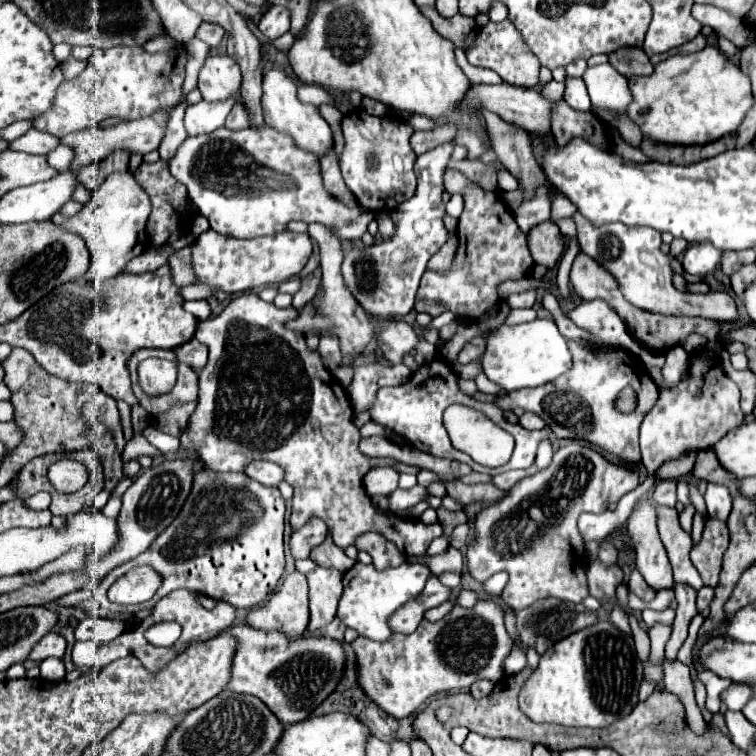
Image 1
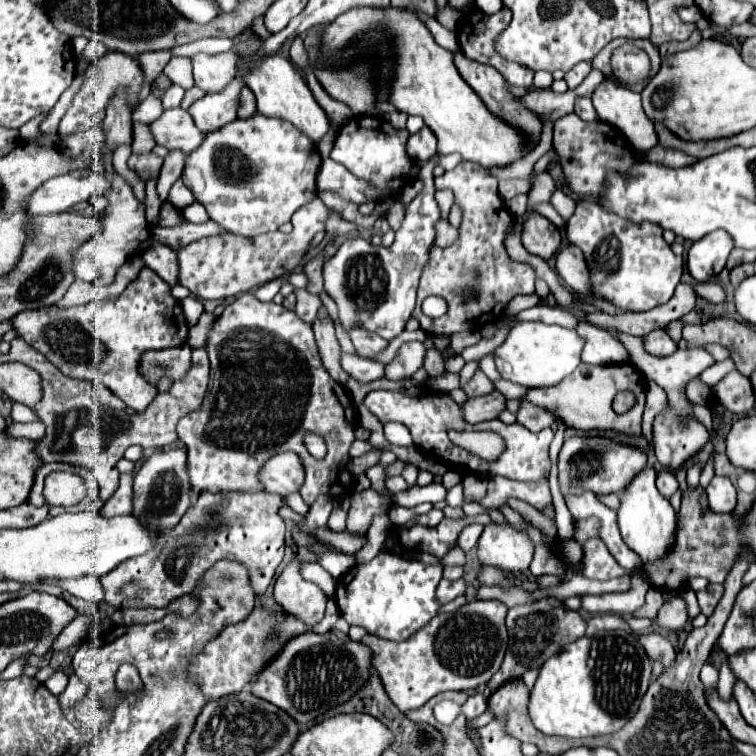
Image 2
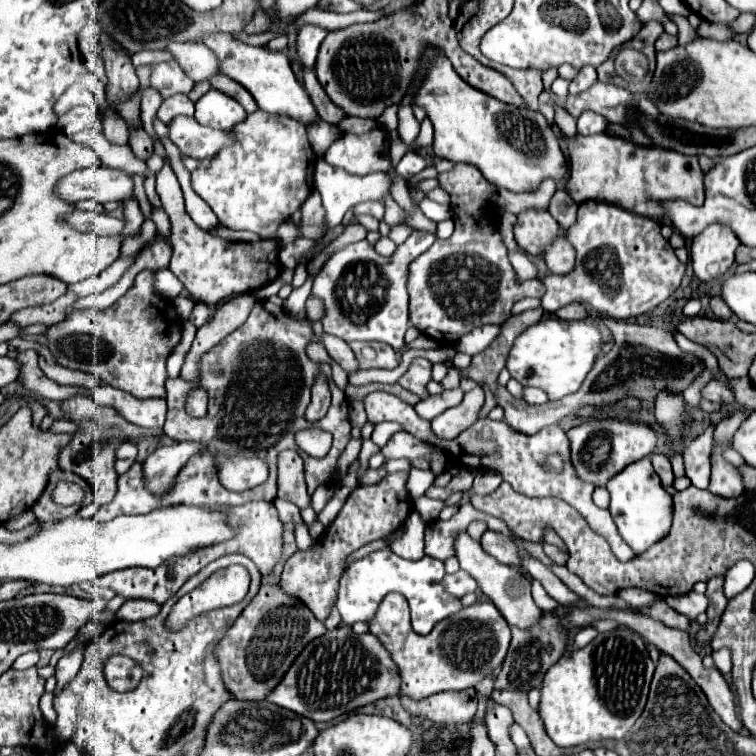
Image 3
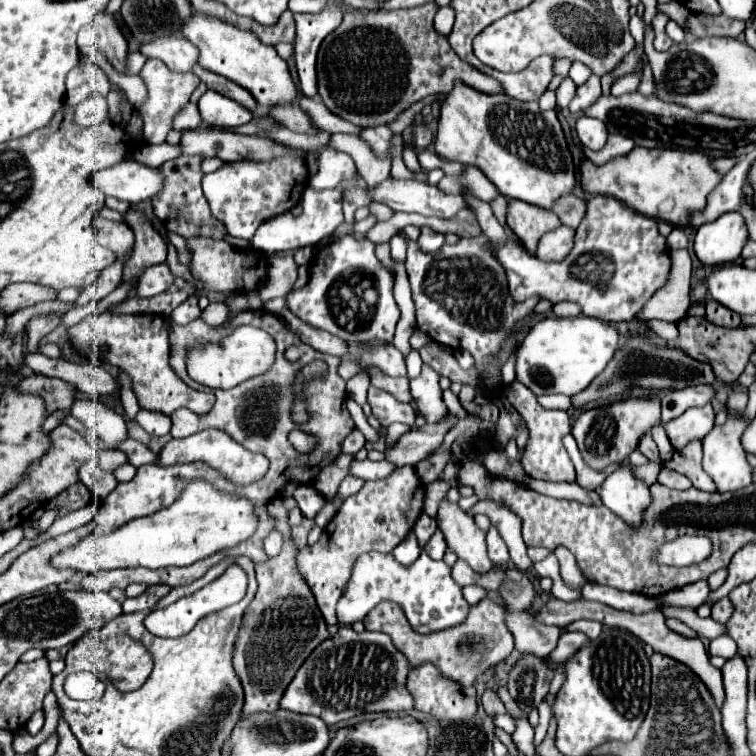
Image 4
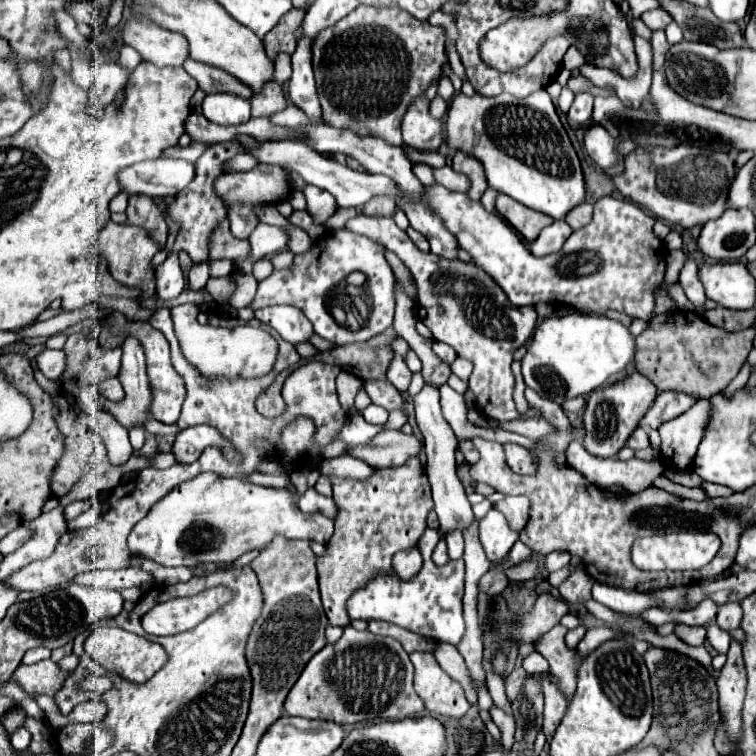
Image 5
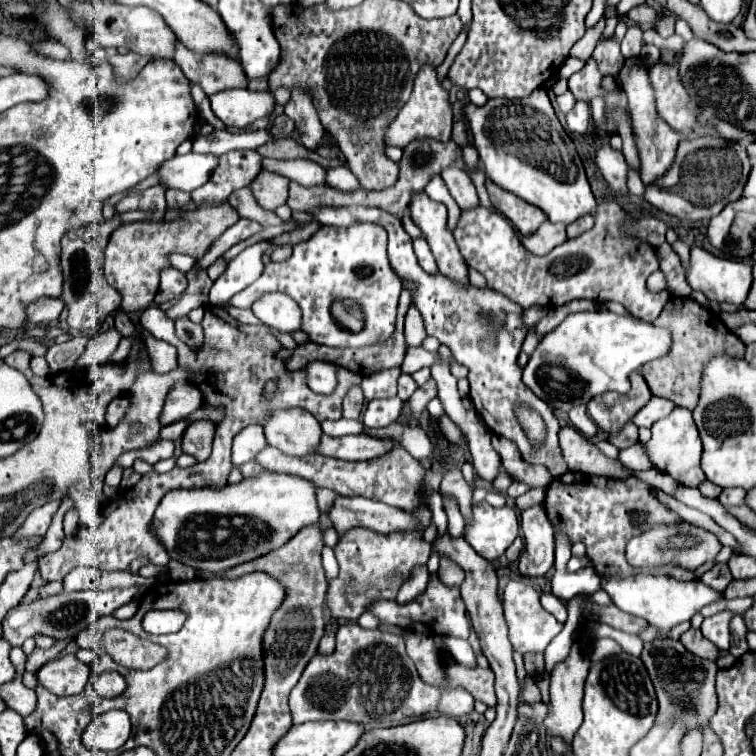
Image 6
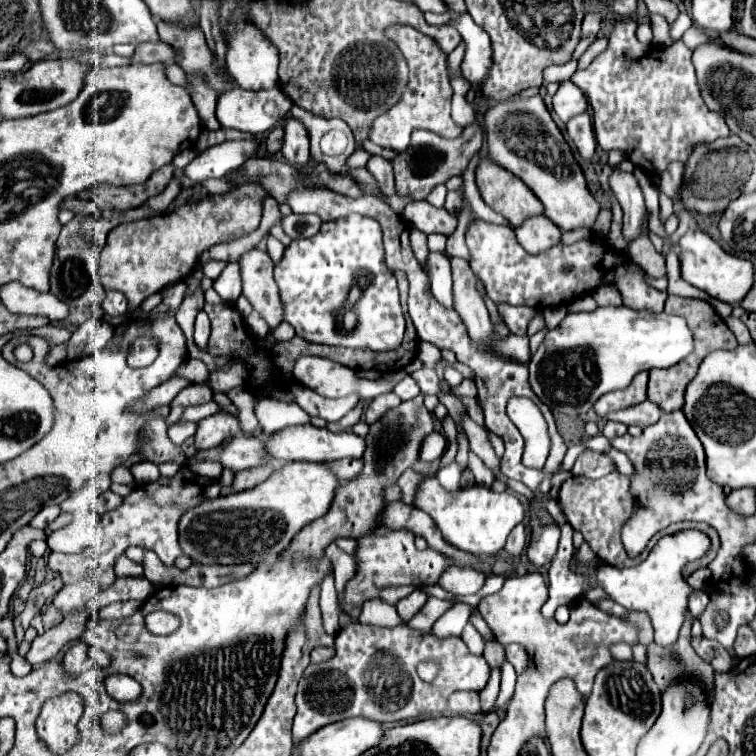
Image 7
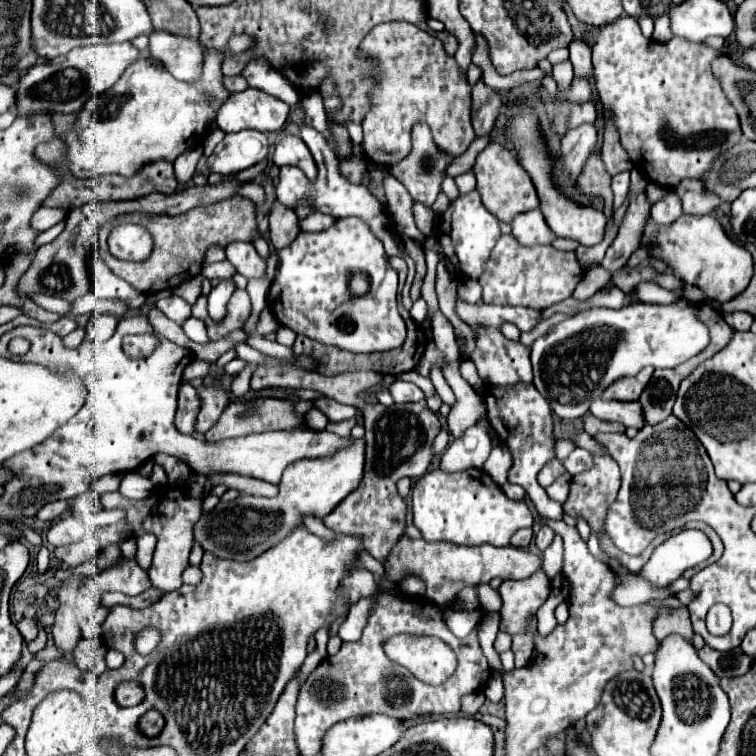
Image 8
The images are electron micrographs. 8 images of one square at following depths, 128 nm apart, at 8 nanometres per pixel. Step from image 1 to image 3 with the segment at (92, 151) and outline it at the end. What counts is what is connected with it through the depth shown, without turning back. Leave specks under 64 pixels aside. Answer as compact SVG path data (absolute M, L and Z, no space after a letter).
M176 116L176 120L168 124L168 138L178 146L182 154L198 160L216 154L222 146L232 144L230 132L206 128L192 116Z

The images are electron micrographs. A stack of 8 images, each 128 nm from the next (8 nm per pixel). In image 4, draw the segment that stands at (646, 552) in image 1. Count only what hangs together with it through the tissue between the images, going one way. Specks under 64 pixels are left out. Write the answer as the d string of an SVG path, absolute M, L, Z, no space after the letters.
M632 464L608 474L596 492L602 496L604 506L616 512L616 516L620 516L630 528L640 528L644 522L644 512L652 502L650 486L632 476Z

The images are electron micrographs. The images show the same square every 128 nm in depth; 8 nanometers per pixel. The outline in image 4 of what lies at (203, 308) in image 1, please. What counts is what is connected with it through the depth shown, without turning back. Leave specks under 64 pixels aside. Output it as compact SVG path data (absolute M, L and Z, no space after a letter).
M210 302L210 304L202 310L200 318L202 318L206 324L210 324L210 326L220 326L220 324L228 318L228 308L226 308L226 304Z

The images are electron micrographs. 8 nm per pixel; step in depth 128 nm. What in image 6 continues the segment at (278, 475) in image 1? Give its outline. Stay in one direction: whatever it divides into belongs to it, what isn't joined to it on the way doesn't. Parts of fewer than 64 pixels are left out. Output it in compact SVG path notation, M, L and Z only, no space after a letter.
M336 498L336 504L328 510L328 518L332 520L332 528L342 534L354 526L366 526L374 532L396 532L414 528L416 520L412 514L376 502L368 498Z

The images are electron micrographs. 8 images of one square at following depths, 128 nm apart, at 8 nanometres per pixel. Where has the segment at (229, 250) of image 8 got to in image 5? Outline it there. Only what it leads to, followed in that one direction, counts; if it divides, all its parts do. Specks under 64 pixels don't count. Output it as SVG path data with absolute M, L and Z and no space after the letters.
M270 306L270 308L260 308L254 314L260 322L270 324L290 344L308 342L314 334L310 320L294 306Z

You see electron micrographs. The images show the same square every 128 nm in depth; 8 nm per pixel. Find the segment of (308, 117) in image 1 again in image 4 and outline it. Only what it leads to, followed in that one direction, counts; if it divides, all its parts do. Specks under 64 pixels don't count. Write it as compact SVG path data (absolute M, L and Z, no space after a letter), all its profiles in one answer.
M196 14L182 28L184 36L200 50L200 66L226 76L228 80L246 88L258 102L262 110L270 110L280 104L296 102L298 90L292 82L288 64L276 54L272 46L262 44L252 32L242 32L232 24L216 20L212 16Z

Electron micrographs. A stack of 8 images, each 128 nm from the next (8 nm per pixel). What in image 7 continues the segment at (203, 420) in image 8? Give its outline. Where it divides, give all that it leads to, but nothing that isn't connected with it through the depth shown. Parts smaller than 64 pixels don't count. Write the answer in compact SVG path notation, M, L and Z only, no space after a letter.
M188 422L188 424L174 424L174 426L168 428L168 438L172 440L172 444L180 446L186 438L194 436L194 432L196 432L196 424L192 424L192 422Z

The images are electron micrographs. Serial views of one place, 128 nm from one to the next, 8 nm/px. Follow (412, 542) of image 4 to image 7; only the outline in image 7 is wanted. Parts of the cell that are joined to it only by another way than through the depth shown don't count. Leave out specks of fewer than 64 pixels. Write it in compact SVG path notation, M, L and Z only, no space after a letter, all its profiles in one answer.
M422 588L414 590L412 594L408 594L404 600L398 600L396 602L396 610L398 610L398 616L408 622L416 612L420 612L420 608L426 604L426 592Z

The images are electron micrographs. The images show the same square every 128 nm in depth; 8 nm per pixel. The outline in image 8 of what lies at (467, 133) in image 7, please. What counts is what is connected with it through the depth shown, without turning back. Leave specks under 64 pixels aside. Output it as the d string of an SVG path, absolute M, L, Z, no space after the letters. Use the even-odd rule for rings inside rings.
M478 82L472 88L472 126L476 136L486 136L490 134L496 116L498 116L498 108L500 108L500 96L496 90L484 86L482 82ZM416 124L412 128L412 152L404 160L400 160L400 164L392 166L392 174L396 180L400 180L406 186L406 190L414 200L422 202L424 206L432 206L432 202L440 194L442 180L446 178L446 168L452 164L452 160L454 156L448 156L446 152L440 152L436 148L430 128L426 124Z

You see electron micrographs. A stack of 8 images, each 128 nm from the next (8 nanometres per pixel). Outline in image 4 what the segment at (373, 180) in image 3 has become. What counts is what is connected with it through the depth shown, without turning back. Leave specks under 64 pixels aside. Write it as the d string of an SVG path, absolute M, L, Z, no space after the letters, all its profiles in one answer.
M306 188L302 196L302 206L304 206L304 212L300 216L292 216L290 212L286 212L286 214L274 216L272 220L266 220L264 224L260 224L260 228L256 230L250 242L252 248L262 250L266 254L274 254L274 252L298 250L304 246L314 246L326 236L332 236L334 230L342 224L342 190L338 188L322 190L322 192Z

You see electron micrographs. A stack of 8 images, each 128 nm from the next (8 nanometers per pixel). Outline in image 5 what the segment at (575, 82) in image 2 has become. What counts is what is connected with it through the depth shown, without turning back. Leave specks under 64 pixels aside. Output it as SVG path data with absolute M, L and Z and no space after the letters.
M588 92L578 94L578 96L574 98L574 104L572 104L570 112L568 112L568 118L570 118L572 122L584 126L584 124L588 124L588 120L592 118L592 106L594 106L594 96L592 96L592 94L588 94Z

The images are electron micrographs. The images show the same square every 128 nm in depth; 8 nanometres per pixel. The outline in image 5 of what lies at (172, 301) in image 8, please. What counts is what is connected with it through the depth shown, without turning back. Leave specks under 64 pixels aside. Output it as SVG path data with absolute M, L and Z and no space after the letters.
M176 252L166 258L164 264L156 268L156 294L160 300L172 300L176 298L186 286L186 280L182 276L182 270L178 266Z

